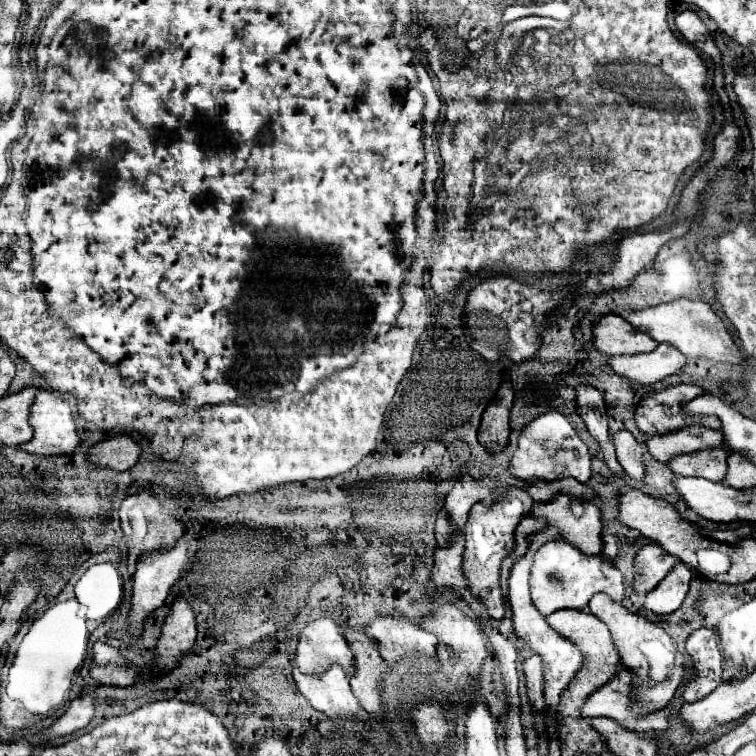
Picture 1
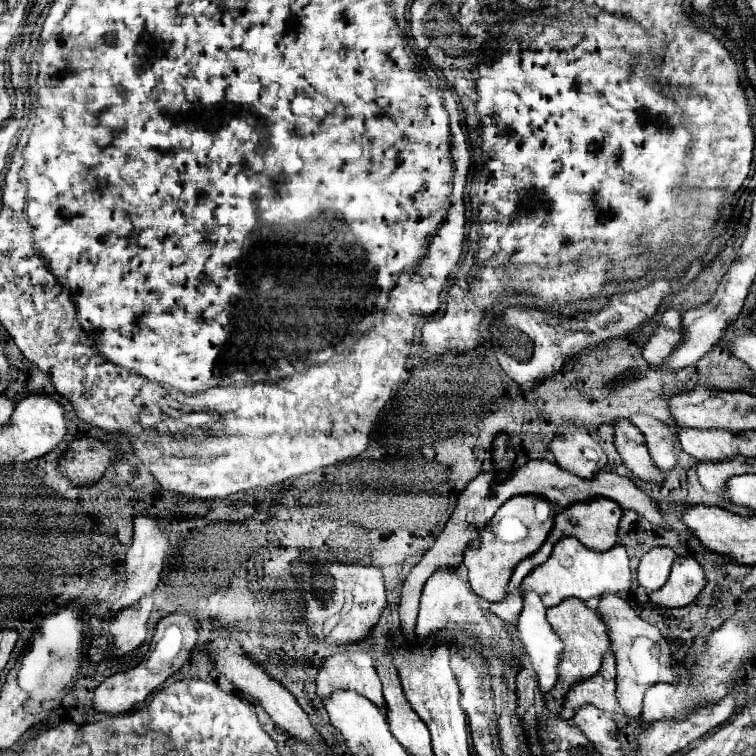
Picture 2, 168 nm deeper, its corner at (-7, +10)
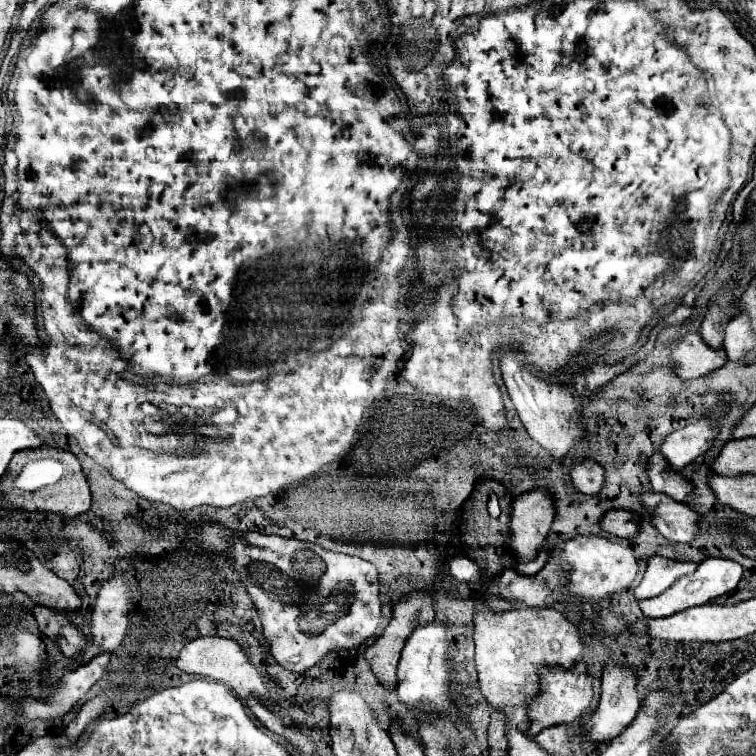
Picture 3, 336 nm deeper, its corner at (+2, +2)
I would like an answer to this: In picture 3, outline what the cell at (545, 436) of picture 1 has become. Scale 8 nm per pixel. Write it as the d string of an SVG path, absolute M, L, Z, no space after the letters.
M583 460L581 464L573 466L571 478L573 478L573 484L577 490L581 490L583 494L589 494L589 496L597 496L605 482L605 470L601 466L597 466L597 462L593 462L593 460Z

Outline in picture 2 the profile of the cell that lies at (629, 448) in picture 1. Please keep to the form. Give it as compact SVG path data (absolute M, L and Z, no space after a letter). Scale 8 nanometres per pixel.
M634 414L630 416L630 422L642 432L644 446L648 448L654 466L662 472L668 472L676 464L676 456L674 456L676 430L646 414Z

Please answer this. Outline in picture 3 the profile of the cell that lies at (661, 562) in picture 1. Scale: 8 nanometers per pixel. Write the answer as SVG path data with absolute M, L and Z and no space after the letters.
M651 556L647 572L645 572L641 584L635 588L635 598L645 600L645 598L659 596L669 586L673 586L679 578L693 574L697 570L697 566L699 566L697 562L689 562L689 560L677 562L677 560L669 560L663 556Z

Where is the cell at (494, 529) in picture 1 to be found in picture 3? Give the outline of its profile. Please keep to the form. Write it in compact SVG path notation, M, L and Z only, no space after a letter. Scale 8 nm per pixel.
M531 490L521 494L515 500L511 512L511 552L515 552L523 560L533 560L537 556L537 548L541 548L547 538L553 518L555 518L553 496L547 490Z

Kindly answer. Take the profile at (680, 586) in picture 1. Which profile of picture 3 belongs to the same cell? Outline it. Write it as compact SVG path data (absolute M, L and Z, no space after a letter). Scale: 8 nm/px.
M705 558L705 560L701 560L699 572L695 572L695 576L687 576L687 580L679 580L679 584L675 584L675 588L669 588L667 592L663 592L663 596L657 596L655 600L641 600L639 608L643 610L643 614L647 618L667 618L675 612L681 612L681 610L687 610L693 606L703 606L703 604L735 590L741 576L743 576L743 568L739 562L725 560L725 558Z

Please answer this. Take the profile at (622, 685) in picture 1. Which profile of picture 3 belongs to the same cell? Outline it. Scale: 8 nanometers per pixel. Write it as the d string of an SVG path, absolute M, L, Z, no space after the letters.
M579 662L571 670L561 666L547 666L539 672L539 692L535 698L527 702L527 716L529 716L529 730L527 736L537 736L543 728L559 726L559 724L573 724L587 714L589 702L593 698L593 678L589 674L579 674Z

